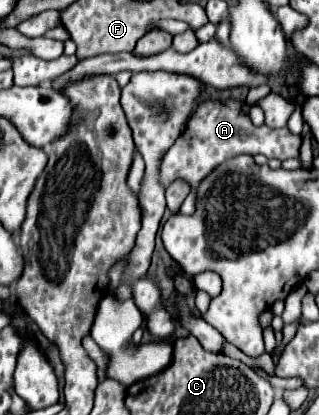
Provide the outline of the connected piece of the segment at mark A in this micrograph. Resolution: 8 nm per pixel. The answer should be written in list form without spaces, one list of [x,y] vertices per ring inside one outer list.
[[[228,99],[228,101],[202,101],[198,103],[198,109],[194,117],[188,121],[188,129],[178,137],[178,141],[166,151],[160,167],[160,181],[164,187],[168,187],[174,179],[186,179],[192,189],[198,187],[198,183],[220,163],[224,163],[230,157],[236,155],[266,155],[268,159],[276,157],[280,161],[290,157],[300,157],[300,145],[302,137],[290,133],[288,129],[270,129],[268,125],[256,127],[252,125],[248,115],[242,115],[240,111],[242,101],[240,99]]]

